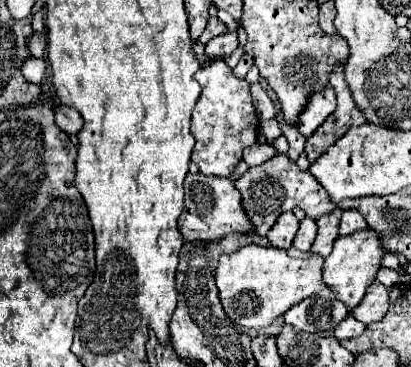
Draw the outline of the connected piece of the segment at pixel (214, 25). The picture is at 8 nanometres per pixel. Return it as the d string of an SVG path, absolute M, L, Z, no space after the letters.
M209 17L209 21L207 21L207 27L205 27L205 31L199 35L199 39L197 39L197 43L203 43L203 45L207 45L207 41L209 39L213 39L213 37L217 37L217 35L223 35L227 29L225 29L225 25L217 19L217 17Z

